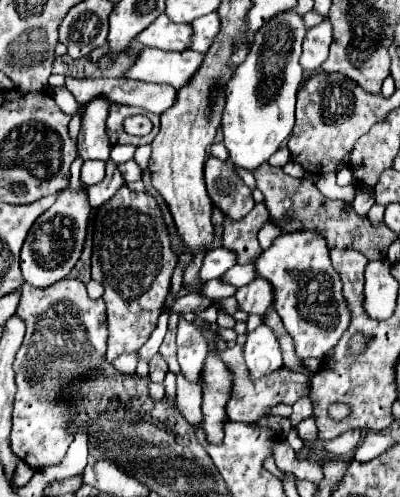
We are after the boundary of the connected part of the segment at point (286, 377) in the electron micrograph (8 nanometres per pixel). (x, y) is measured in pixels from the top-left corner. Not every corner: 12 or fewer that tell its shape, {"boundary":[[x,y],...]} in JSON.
{"boundary":[[243,346],[219,352],[233,374],[227,418],[255,422],[307,396],[309,378],[279,368],[251,380]]}

